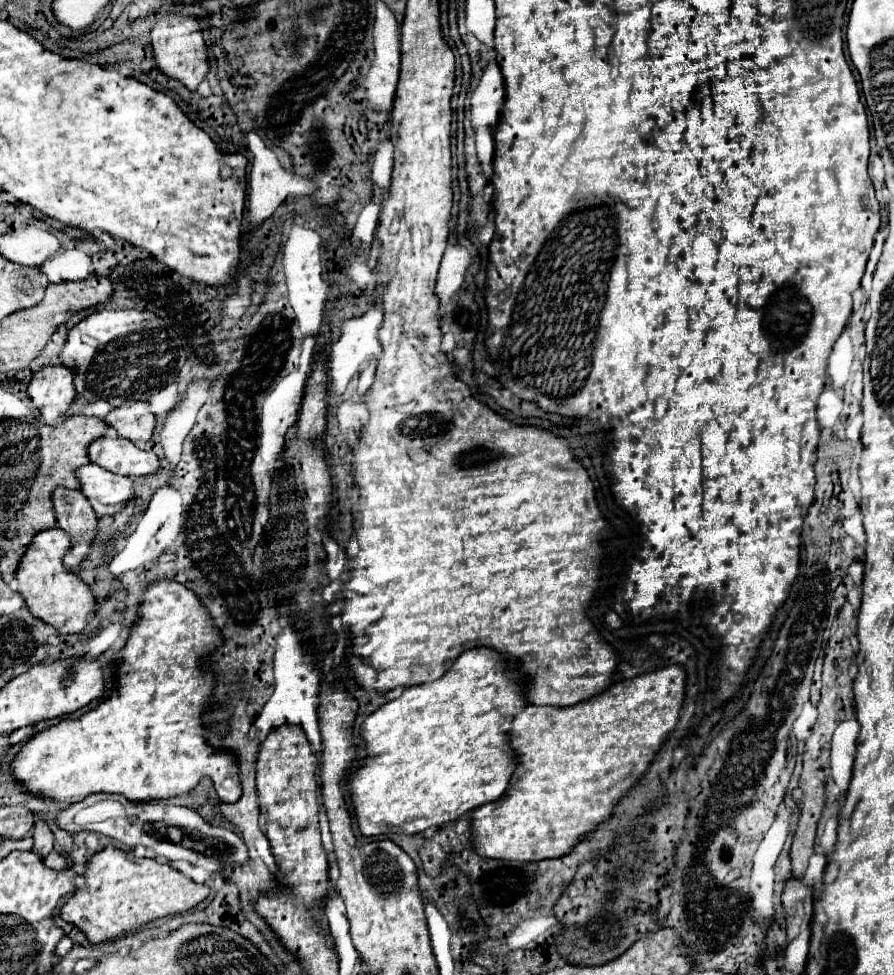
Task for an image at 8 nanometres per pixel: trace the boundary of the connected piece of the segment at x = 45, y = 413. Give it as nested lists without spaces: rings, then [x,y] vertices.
[[[65,365],[43,367],[33,375],[27,393],[33,399],[33,405],[39,409],[45,423],[57,425],[57,421],[65,417],[67,409],[75,401],[73,377],[73,369]]]

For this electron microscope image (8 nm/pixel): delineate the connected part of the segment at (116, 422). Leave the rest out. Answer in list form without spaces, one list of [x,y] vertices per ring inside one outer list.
[[[125,401],[109,411],[105,423],[129,441],[149,441],[155,431],[155,415],[145,401]]]

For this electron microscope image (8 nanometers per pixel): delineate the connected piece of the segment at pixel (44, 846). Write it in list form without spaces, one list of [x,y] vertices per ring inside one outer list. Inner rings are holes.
[[[37,819],[35,821],[33,839],[35,839],[33,853],[39,853],[41,857],[45,857],[53,849],[53,831],[49,829],[49,823],[45,819]]]

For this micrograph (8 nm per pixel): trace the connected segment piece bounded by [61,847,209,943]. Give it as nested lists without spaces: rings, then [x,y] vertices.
[[[107,847],[97,853],[87,863],[85,879],[85,887],[77,889],[61,907],[61,917],[79,927],[91,943],[113,941],[121,937],[121,933],[137,931],[155,919],[185,913],[209,895],[207,885],[187,879],[171,865],[135,857],[131,851],[121,851],[117,847]]]

